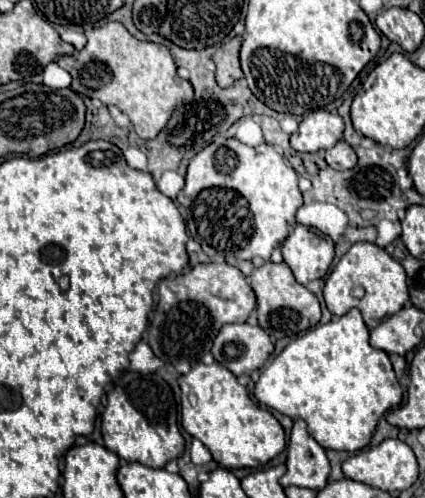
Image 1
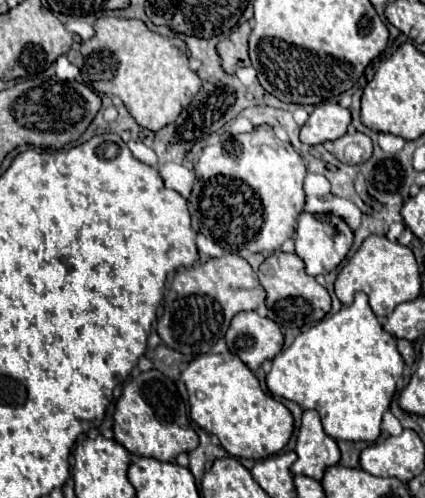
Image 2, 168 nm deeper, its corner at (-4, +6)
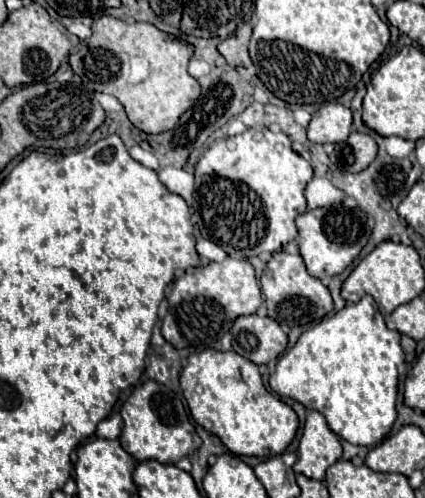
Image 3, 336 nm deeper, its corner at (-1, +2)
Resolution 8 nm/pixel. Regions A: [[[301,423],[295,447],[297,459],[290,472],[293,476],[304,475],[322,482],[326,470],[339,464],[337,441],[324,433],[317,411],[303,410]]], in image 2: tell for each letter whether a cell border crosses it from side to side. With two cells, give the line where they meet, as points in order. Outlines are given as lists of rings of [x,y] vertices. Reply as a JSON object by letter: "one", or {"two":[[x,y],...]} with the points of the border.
{"A":"one"}

